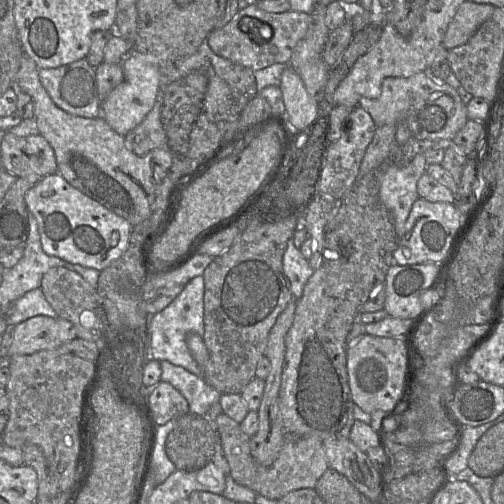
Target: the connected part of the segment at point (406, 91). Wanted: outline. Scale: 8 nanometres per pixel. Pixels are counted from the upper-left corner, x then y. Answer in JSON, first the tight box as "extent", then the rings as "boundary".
{"extent":[357,71,468,140],"boundary":[[[426,71],[409,77],[385,78],[379,97],[363,97],[357,106],[372,117],[376,127],[405,122],[412,137],[419,140],[453,140],[468,120],[467,107],[457,91],[446,82],[433,79]]]}

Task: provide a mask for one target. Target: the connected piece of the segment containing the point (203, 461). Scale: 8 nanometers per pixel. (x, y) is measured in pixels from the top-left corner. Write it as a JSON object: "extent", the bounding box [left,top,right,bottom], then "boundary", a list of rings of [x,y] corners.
{"extent":[166,413,216,472],"boundary":[[[192,413],[176,418],[176,426],[166,439],[166,453],[173,460],[176,471],[195,472],[213,463],[215,431],[216,420],[211,423],[205,417]]]}

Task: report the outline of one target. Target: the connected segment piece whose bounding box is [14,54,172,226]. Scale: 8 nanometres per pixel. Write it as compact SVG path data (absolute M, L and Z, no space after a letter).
M25 54L14 86L32 98L39 134L55 152L57 172L73 187L128 220L132 226L150 216L157 184L172 165L172 157L167 151L153 149L145 156L138 156L127 148L125 136L113 130L103 117L80 117L59 108L42 85L36 63Z

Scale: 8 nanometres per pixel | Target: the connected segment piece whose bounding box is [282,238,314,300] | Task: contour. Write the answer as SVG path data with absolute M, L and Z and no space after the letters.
M292 238L287 243L287 248L283 255L283 271L287 277L293 298L301 298L304 286L314 273L314 269L308 263L300 250L295 247Z

